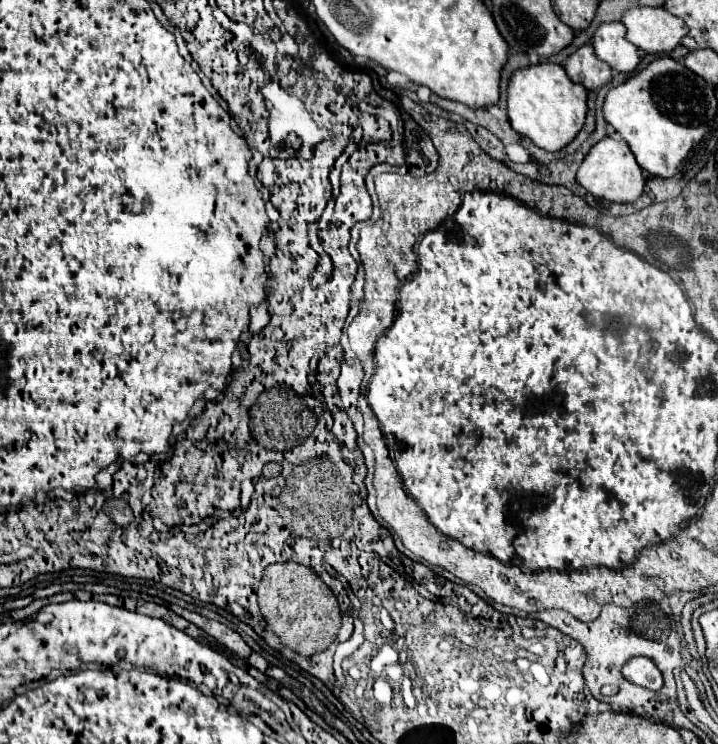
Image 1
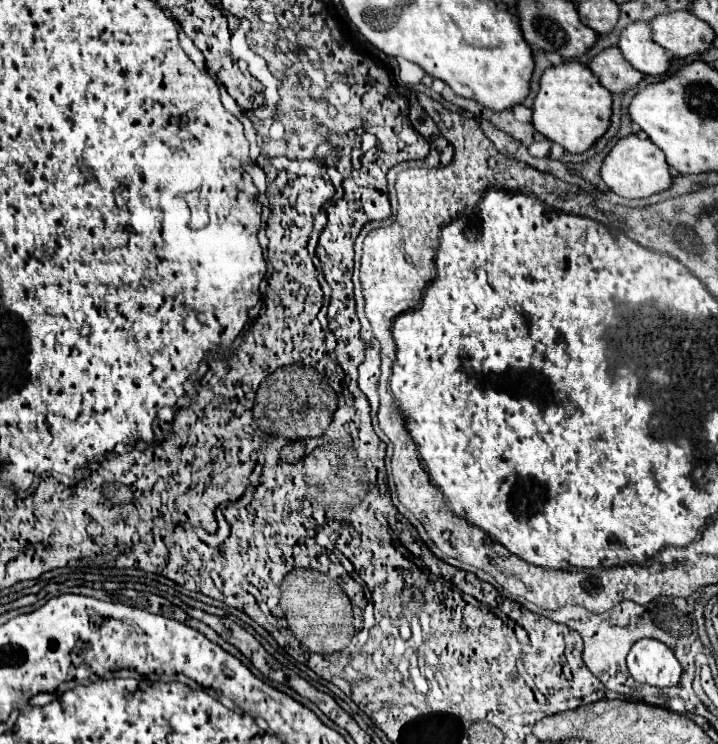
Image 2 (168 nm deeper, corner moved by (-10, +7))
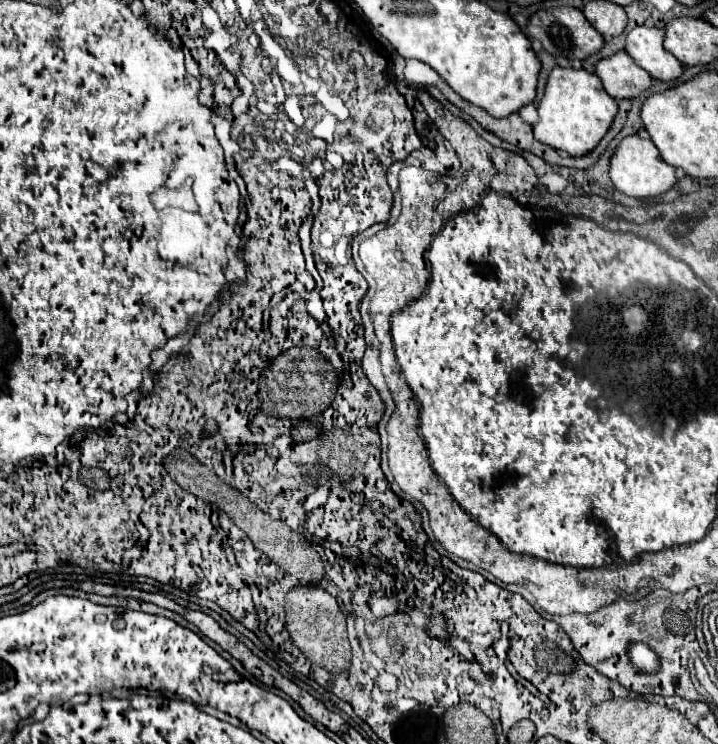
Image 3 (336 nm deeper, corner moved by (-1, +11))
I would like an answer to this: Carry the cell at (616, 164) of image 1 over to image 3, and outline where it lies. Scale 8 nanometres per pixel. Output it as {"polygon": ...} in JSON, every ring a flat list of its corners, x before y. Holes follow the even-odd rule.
{"polygon":[[639,134,625,136,619,142,619,146,615,148,611,162,609,162,609,178,619,192,633,196,633,198,649,198,649,196,663,194,677,182,675,168,665,164,659,156,657,146,651,140,641,138]]}

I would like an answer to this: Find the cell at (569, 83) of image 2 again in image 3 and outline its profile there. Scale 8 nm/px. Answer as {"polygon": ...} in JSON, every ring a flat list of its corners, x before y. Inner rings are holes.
{"polygon":[[555,66,547,76,545,94,537,106,537,114,539,122,533,126,533,134,539,142,571,156,583,156,591,152,609,130,617,114,617,102,603,90,601,80,595,74,583,68]]}

